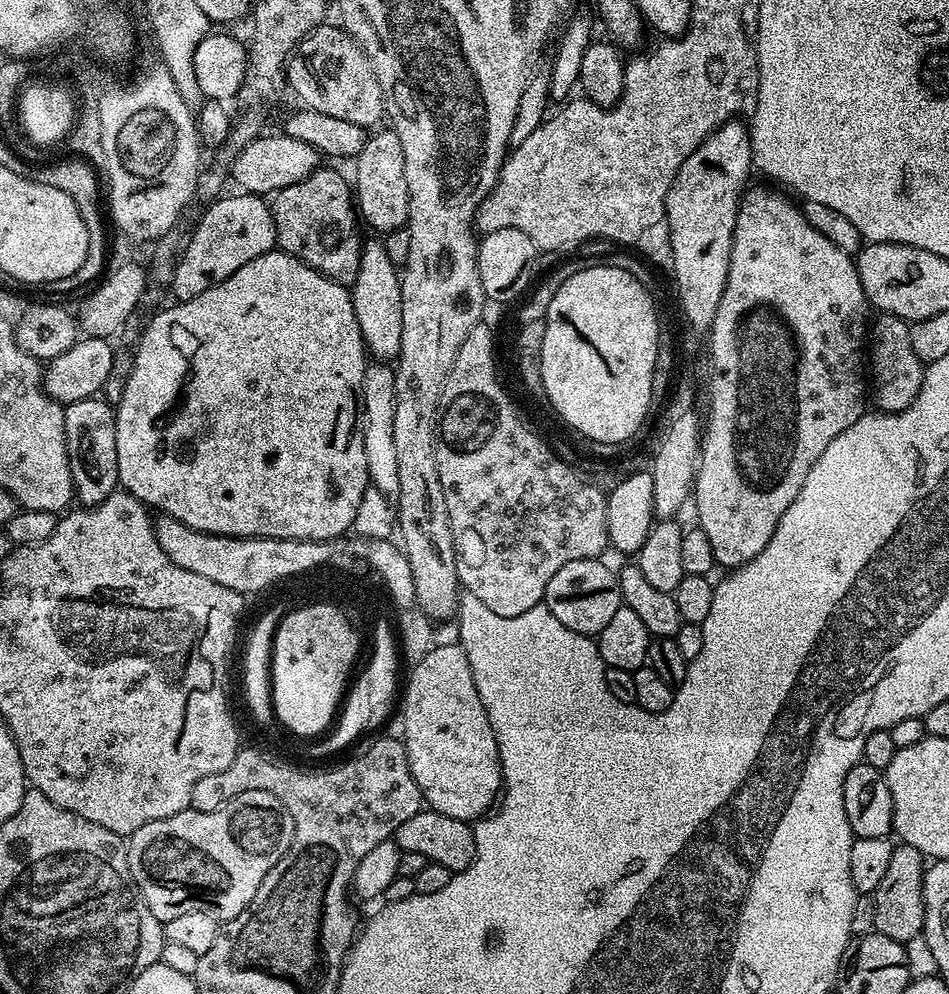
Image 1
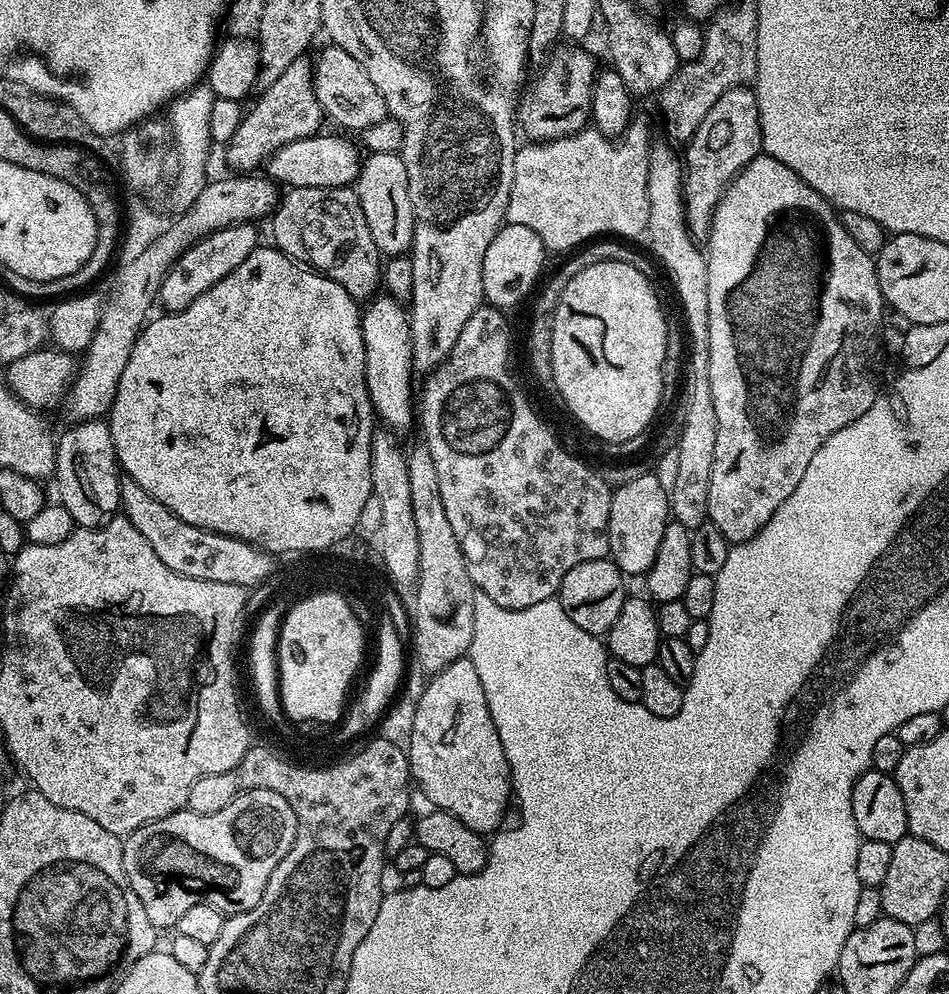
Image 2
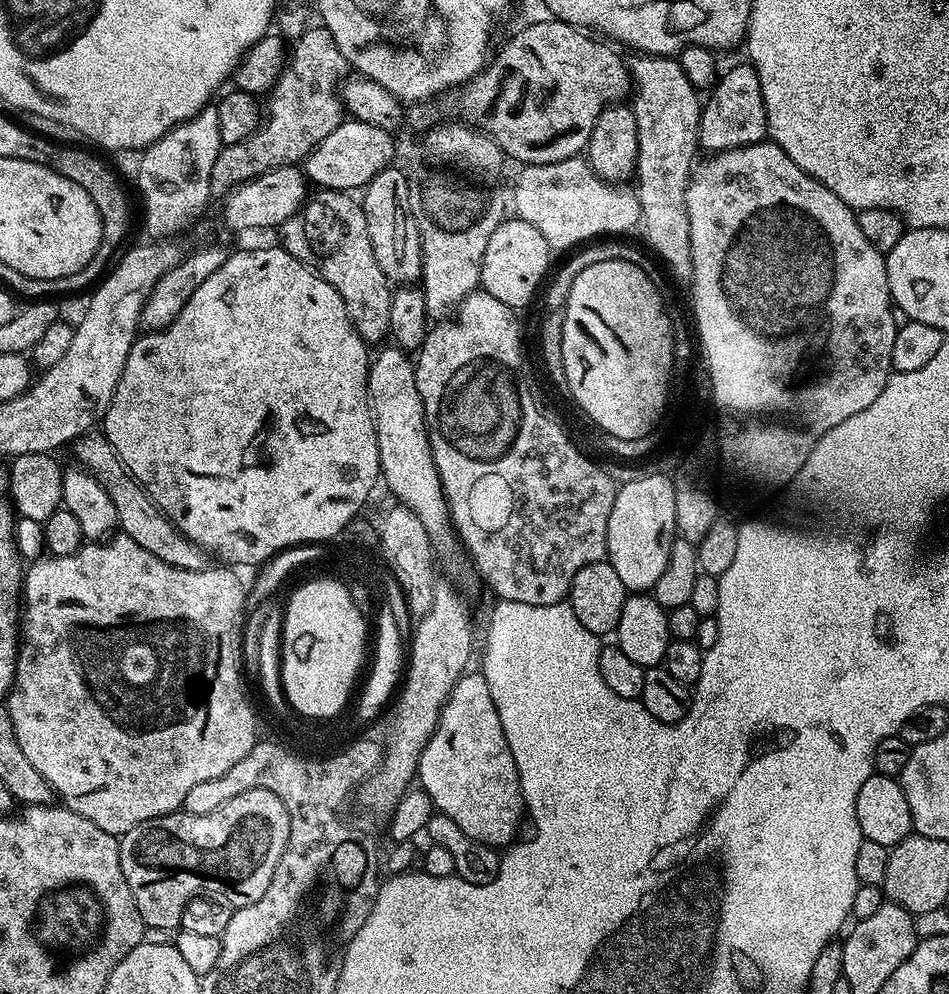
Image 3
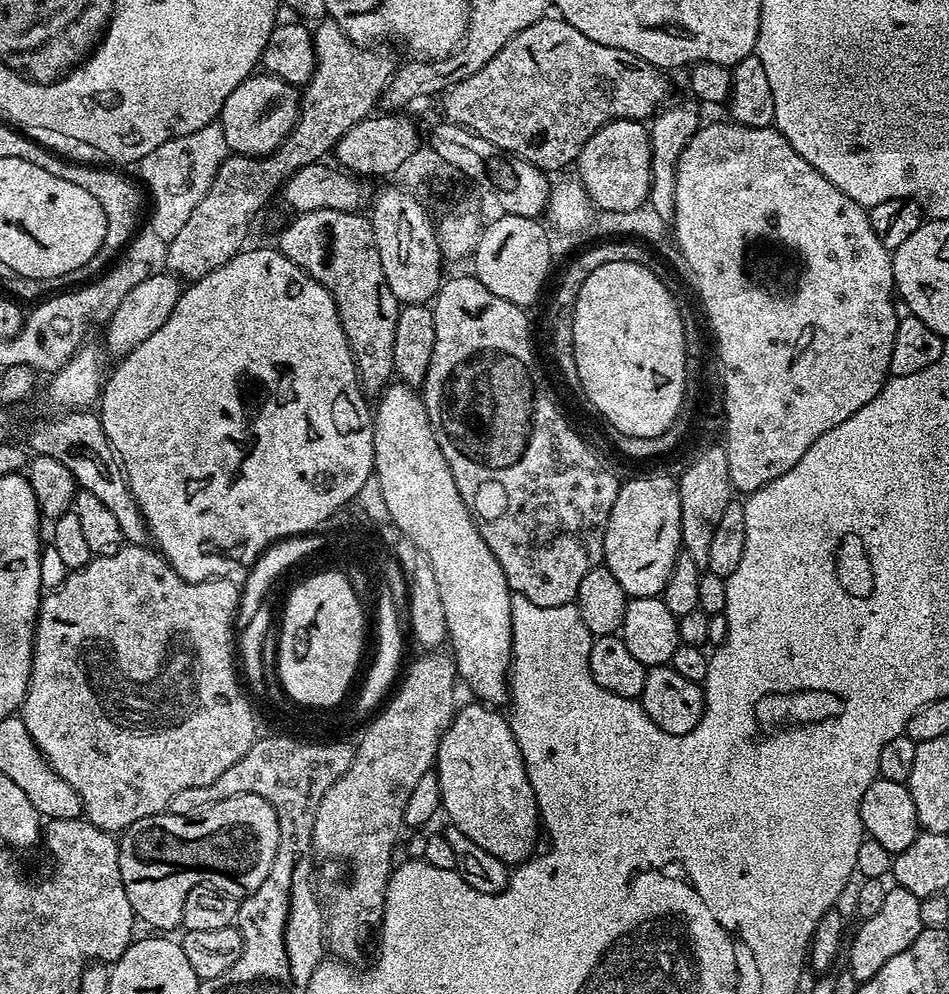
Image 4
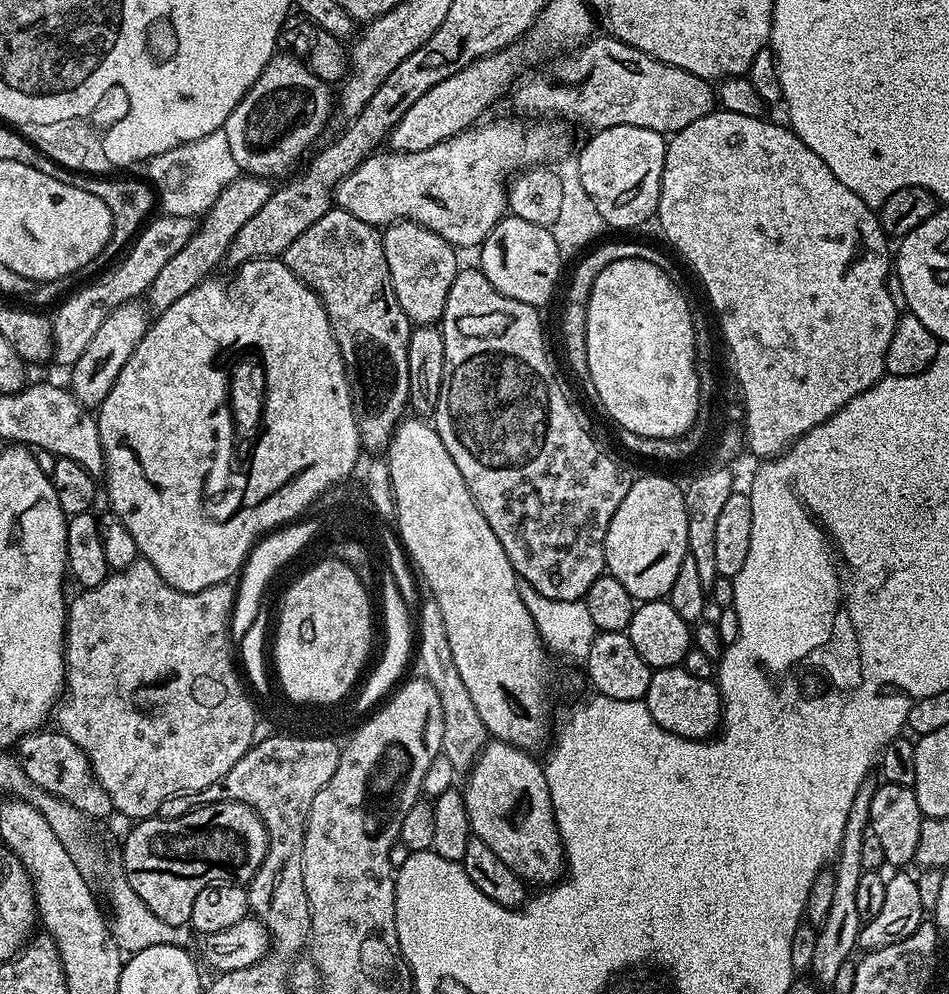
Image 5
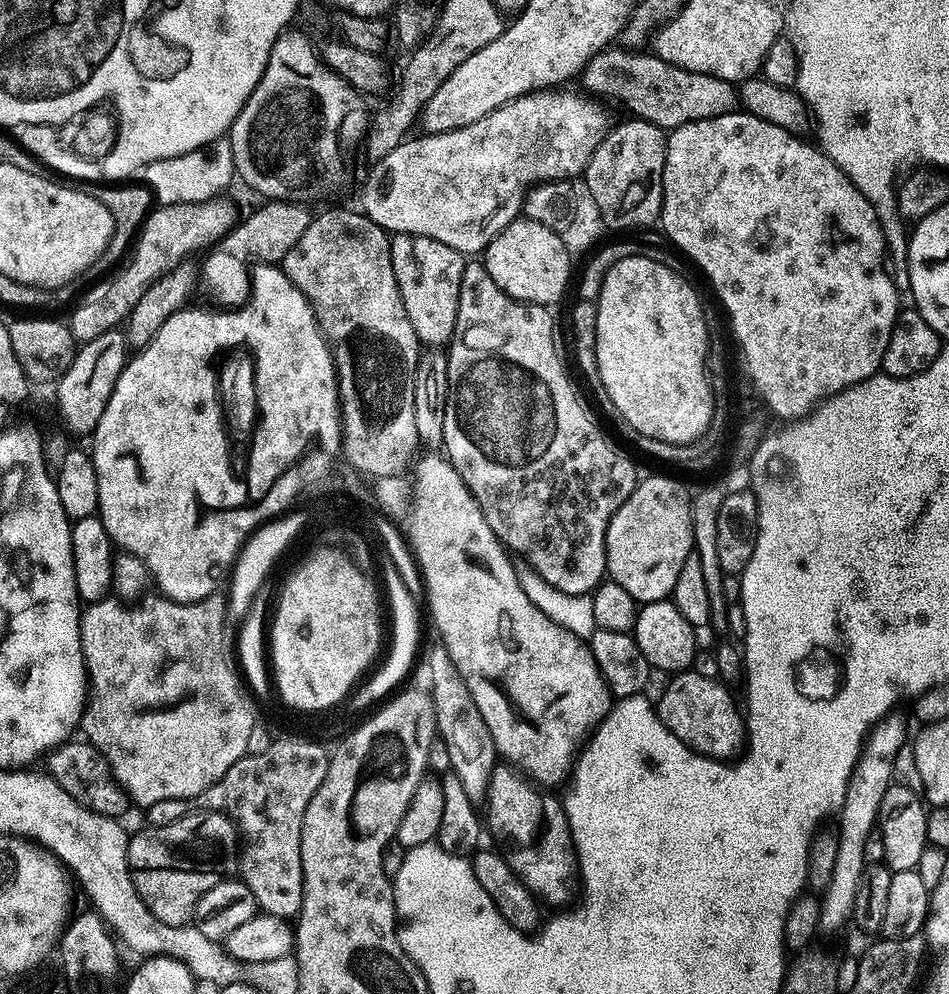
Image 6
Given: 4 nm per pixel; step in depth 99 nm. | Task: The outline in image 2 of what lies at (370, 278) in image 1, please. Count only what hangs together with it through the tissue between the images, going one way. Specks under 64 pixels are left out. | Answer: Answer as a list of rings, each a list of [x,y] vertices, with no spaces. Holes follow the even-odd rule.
[[[377,294],[363,305],[360,318],[362,342],[366,350],[366,386],[368,397],[381,425],[401,434],[414,420],[414,392],[412,396],[412,335],[405,307],[394,297]]]

